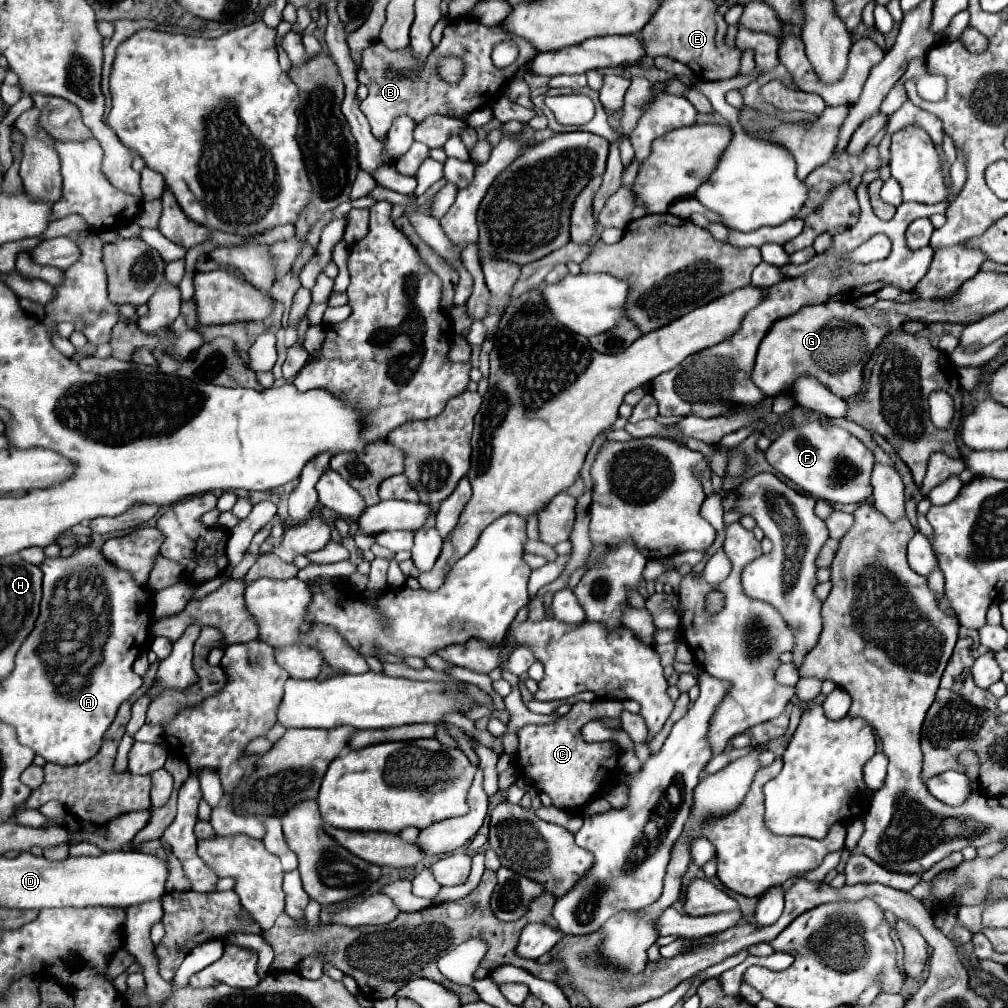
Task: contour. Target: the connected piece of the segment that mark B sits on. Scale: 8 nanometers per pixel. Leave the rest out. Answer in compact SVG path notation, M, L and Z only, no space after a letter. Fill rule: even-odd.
M470 16L448 22L448 26L444 28L440 46L436 50L432 50L424 68L418 72L418 76L408 74L408 72L416 72L416 60L410 56L408 48L402 52L388 52L388 50L384 50L384 46L380 46L380 42L374 42L372 46L368 46L366 50L360 52L358 82L368 86L368 90L370 90L368 98L362 100L362 104L360 104L360 110L366 114L370 126L372 126L372 134L376 138L386 138L386 132L390 130L396 114L408 114L408 116L412 116L412 120L416 124L420 124L426 116L432 116L432 114L464 116L464 114L470 114L482 106L486 106L488 96L496 98L500 94L502 86L506 86L512 80L514 72L520 66L524 66L526 62L530 62L536 54L538 54L538 50L532 46L532 42L528 42L516 34L510 34L506 30L506 26L502 26L502 24L486 26ZM506 38L512 38L518 44L520 56L516 58L514 64L510 64L506 68L496 68L492 64L490 54L492 54L494 44L500 40L506 40ZM446 56L456 56L464 62L462 80L456 84L448 84L446 80L440 80L440 76L436 74L438 60L446 58Z

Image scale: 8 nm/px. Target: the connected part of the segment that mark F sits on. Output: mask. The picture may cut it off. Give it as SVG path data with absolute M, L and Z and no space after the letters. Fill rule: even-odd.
M818 412L808 424L792 426L782 432L764 456L782 476L814 498L838 504L862 504L872 496L870 474L874 468L874 454L856 436L828 424L828 418Z

